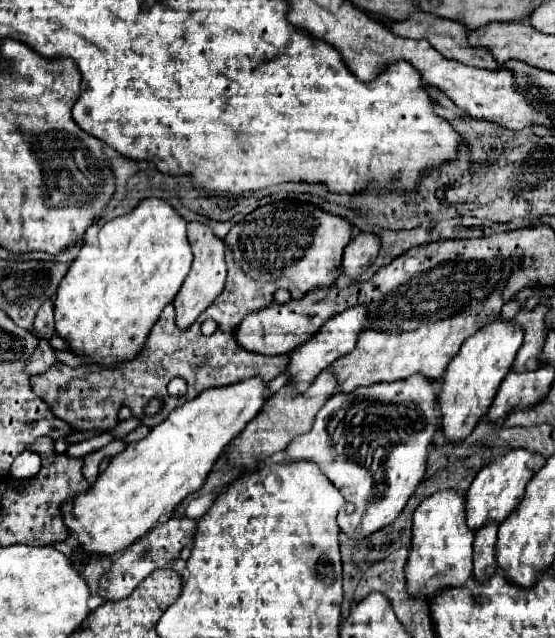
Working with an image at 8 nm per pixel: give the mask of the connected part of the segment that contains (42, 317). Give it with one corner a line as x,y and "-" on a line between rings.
53,300
43,302
43,306
39,308
35,320
33,320
33,334
37,338
45,338
49,340
53,336

